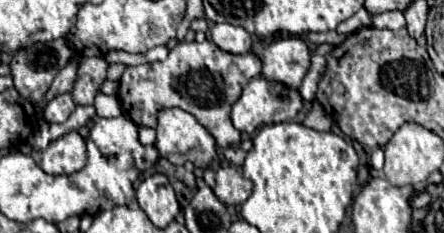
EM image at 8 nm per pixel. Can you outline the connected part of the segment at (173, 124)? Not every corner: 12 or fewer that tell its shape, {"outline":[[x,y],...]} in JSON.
{"outline":[[181,109],[157,113],[155,149],[173,165],[207,169],[215,139]]}

